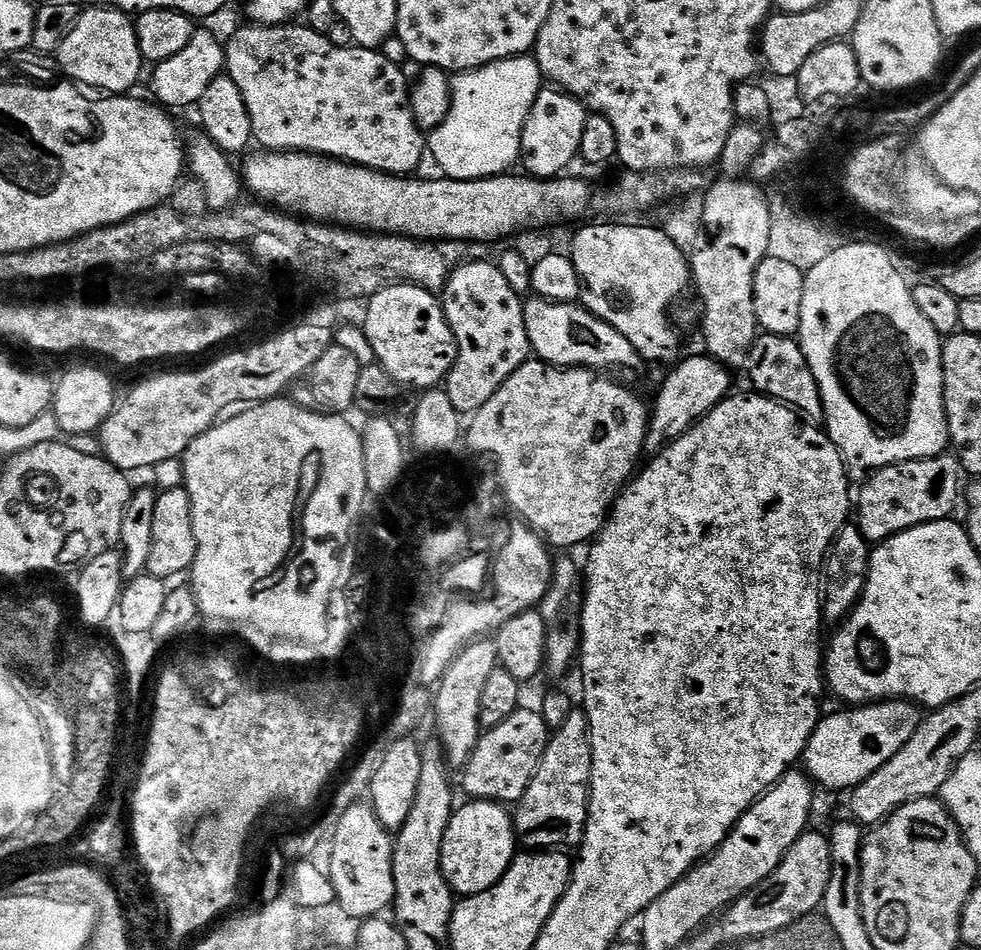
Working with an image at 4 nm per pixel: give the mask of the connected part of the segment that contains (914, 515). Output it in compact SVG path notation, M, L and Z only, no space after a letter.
M952 454L877 468L865 479L868 481L861 486L860 493L855 493L854 523L862 530L869 545L875 546L919 524L947 520L956 508L956 499L962 496L960 476L960 461Z

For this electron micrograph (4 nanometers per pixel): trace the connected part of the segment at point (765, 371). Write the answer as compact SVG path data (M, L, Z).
M757 335L748 352L746 373L761 396L768 396L780 404L792 408L810 424L824 424L824 403L818 390L818 382L806 362L806 354L800 348L799 339L790 336Z

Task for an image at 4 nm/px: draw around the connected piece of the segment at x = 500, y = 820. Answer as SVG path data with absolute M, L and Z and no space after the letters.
M469 799L455 809L446 826L440 865L453 893L463 898L490 890L506 874L512 859L518 855L518 837L514 816L495 800Z

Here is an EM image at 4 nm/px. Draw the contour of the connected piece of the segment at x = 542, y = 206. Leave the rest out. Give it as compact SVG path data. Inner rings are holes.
M260 150L257 151L257 156L249 155L247 159L248 161L245 162L244 168L242 164L242 184L245 189L248 188L250 191L253 192L251 194L257 201L263 202L265 205L268 206L275 206L277 209L283 210L285 213L288 214L295 214L297 217L300 218L307 218L309 221L312 222L327 222L329 225L332 226L343 226L345 229L348 230L360 230L356 228L365 228L363 231L368 234L387 234L390 236L410 236L413 240L463 240L465 242L489 242L488 240L500 240L503 236L510 236L510 238L515 237L517 234L525 231L525 230L535 230L535 229L545 229L549 225L563 225L565 222L572 222L568 220L576 220L579 216L589 215L590 206L591 206L591 198L594 193L593 186L587 184L584 180L575 180L572 177L572 174L564 174L561 175L559 178L553 178L551 180L542 180L539 178L533 178L527 174L519 174L520 176L512 176L513 174L505 174L503 176L490 176L487 180L450 180L447 178L439 178L440 180L412 180L416 178L409 178L407 175L404 174L389 174L387 172L375 172L372 168L362 168L359 164L349 164L342 160L333 160L327 156L317 156L310 152L298 152L295 150Z

